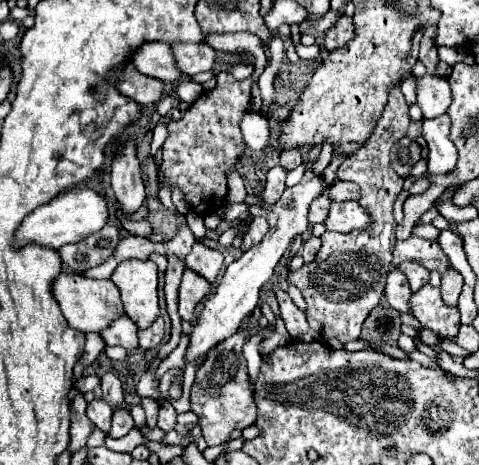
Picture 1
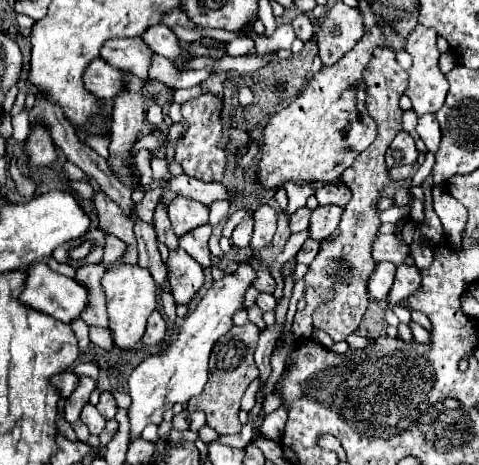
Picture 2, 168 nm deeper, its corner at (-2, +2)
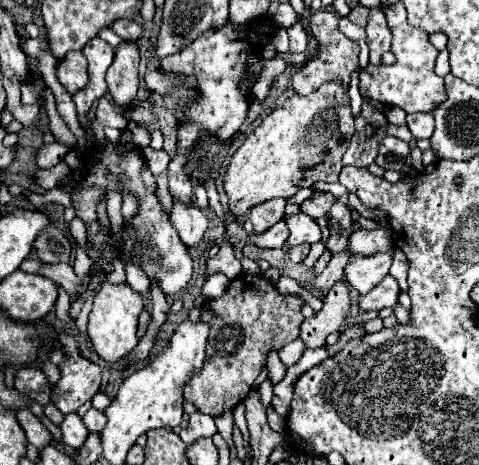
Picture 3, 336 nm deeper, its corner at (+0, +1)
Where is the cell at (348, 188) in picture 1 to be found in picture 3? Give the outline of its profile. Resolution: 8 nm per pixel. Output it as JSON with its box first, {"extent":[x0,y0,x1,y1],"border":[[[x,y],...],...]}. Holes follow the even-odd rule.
{"extent":[300,191,336,219],"border":[[[316,191],[310,199],[306,199],[300,207],[306,215],[314,217],[314,219],[320,219],[322,215],[328,213],[328,207],[332,207],[332,203],[336,201],[336,197],[332,193],[320,193]]]}

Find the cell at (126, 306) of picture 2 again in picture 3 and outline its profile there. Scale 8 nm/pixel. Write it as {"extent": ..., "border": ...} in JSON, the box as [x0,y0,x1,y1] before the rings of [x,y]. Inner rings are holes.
{"extent":[88,283,144,363],"border":[[[102,283],[100,291],[94,295],[94,307],[90,311],[88,317],[88,337],[94,343],[96,353],[114,363],[122,357],[128,357],[134,347],[138,345],[138,337],[136,337],[136,327],[138,327],[138,317],[140,311],[144,309],[144,297],[140,293],[136,293],[128,283]]]}

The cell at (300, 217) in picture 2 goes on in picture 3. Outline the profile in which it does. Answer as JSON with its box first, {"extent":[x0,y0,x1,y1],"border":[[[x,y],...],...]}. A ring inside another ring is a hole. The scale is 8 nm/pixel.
{"extent":[246,219,288,247],"border":[[[282,219],[272,229],[268,229],[266,233],[250,235],[246,239],[246,243],[252,243],[256,247],[282,247],[286,243],[286,239],[288,239],[288,227],[286,227],[286,223]]]}

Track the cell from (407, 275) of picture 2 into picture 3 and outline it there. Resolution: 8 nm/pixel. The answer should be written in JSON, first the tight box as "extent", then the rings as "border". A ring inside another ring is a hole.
{"extent":[360,275,400,311],"border":[[[388,275],[368,295],[360,297],[360,309],[382,311],[384,307],[394,307],[398,303],[398,295],[400,295],[400,285],[392,275]]]}

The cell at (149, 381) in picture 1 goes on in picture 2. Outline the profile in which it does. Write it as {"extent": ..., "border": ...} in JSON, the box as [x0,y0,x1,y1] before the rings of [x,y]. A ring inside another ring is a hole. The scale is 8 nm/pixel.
{"extent":[128,264,256,440],"border":[[[240,264],[236,274],[224,274],[216,280],[208,292],[198,302],[196,310],[190,312],[180,326],[176,338],[168,342],[168,350],[162,354],[154,354],[146,358],[128,378],[128,394],[132,404],[128,408],[130,418],[130,440],[140,438],[142,430],[148,424],[160,424],[164,420],[164,412],[174,404],[184,404],[192,396],[198,396],[204,390],[208,380],[208,358],[214,342],[232,328],[230,316],[244,308],[244,290],[252,284],[256,272],[248,264]]]}

